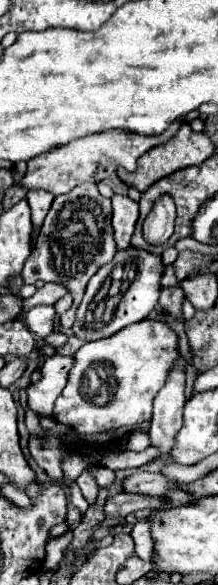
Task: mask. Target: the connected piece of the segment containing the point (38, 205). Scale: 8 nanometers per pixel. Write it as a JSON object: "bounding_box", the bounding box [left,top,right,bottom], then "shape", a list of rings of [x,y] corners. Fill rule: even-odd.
{"bounding_box":[26,190,54,228],"shape":[[[30,190],[26,194],[26,200],[28,200],[30,208],[32,208],[32,224],[36,228],[40,228],[42,226],[42,220],[46,218],[46,212],[50,210],[50,204],[54,200],[54,194],[50,194],[46,190]]]}

